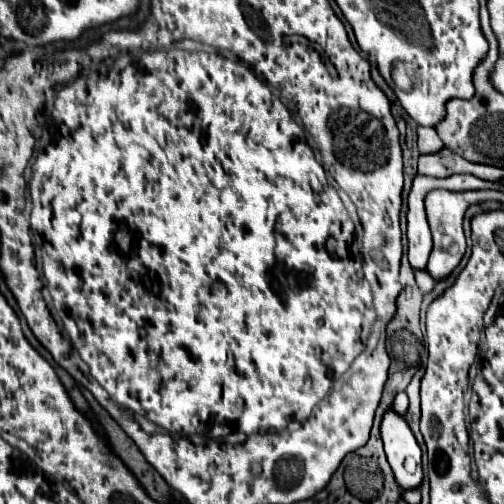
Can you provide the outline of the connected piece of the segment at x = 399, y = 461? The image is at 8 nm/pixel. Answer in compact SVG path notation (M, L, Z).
M390 407L390 411L386 411L386 415L382 417L380 431L388 463L396 475L400 489L418 487L422 481L422 449L404 415L396 413Z

